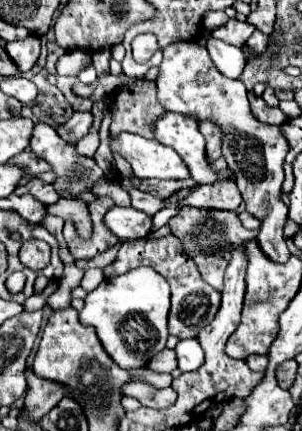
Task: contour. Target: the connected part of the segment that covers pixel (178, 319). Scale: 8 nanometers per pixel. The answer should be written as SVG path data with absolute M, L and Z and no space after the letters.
M168 235L162 239L152 237L152 239L144 239L144 241L136 241L136 243L124 241L122 247L118 249L116 261L104 269L104 277L112 279L112 277L122 275L128 269L134 269L140 265L150 265L170 283L170 291L172 291L170 293L172 307L170 307L170 315L168 315L170 335L176 335L180 339L198 337L200 329L206 327L208 323L212 323L216 311L220 309L220 293L202 279L196 263L188 257L180 239L176 239L174 235Z

